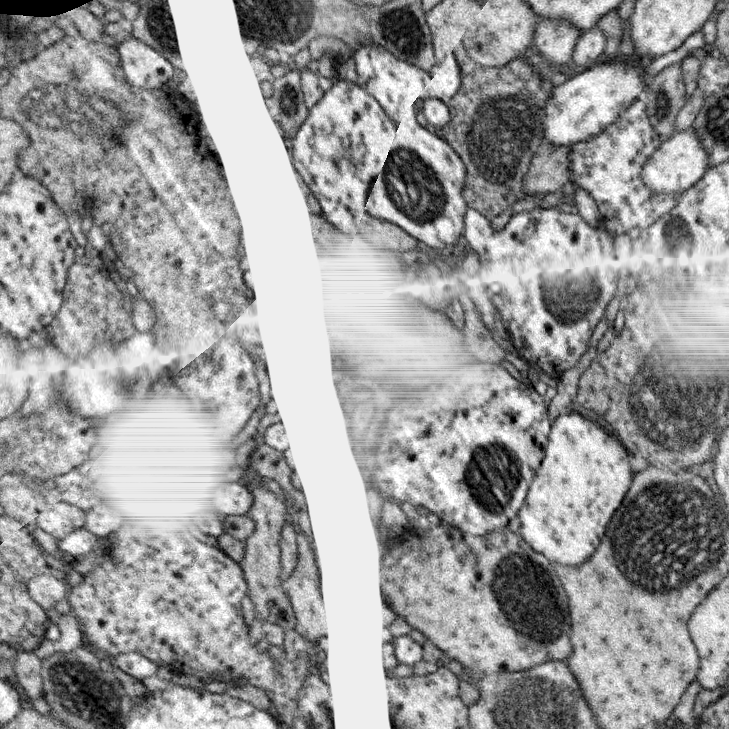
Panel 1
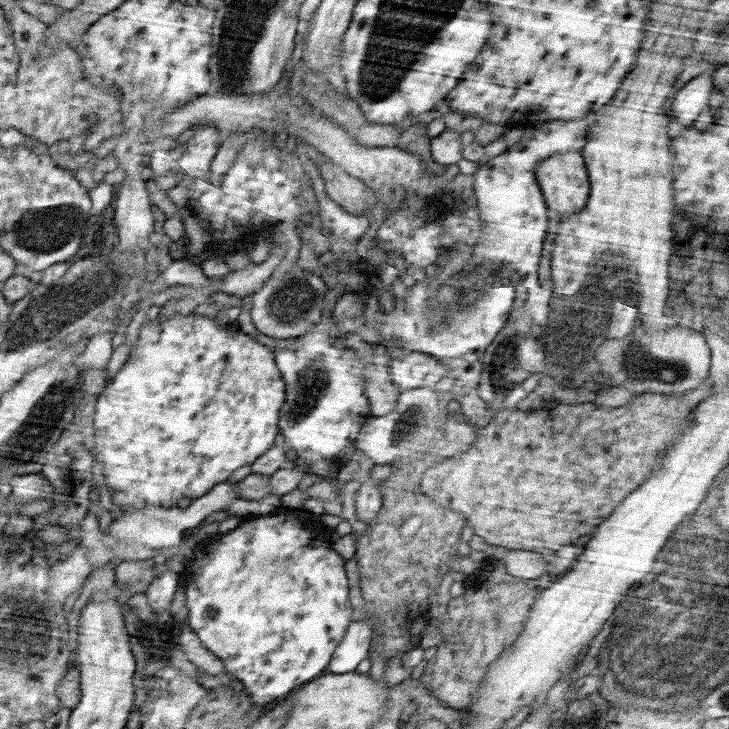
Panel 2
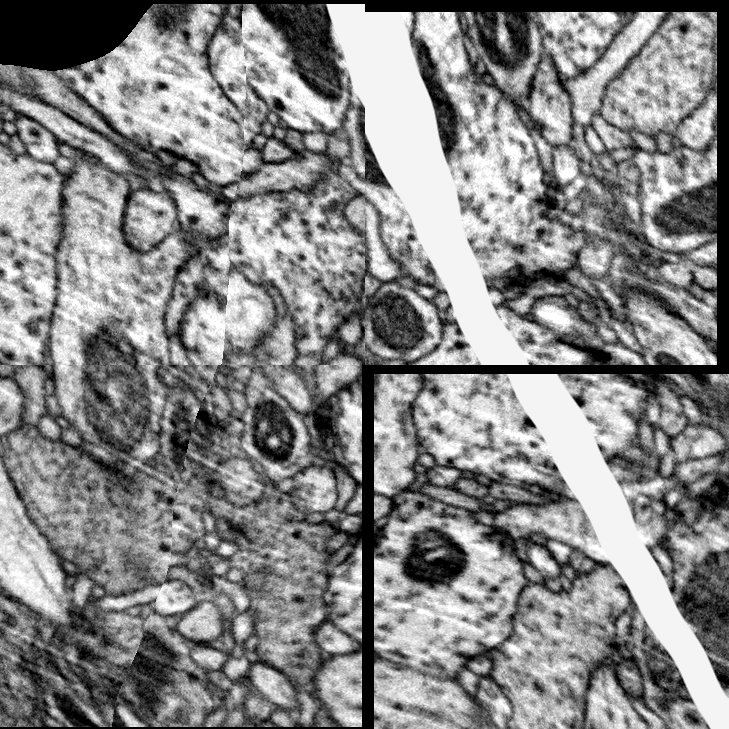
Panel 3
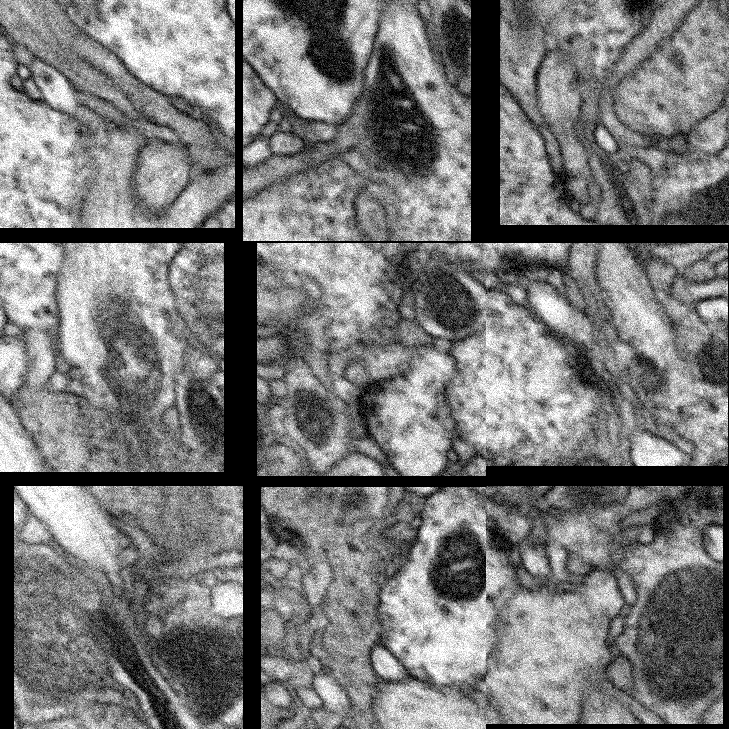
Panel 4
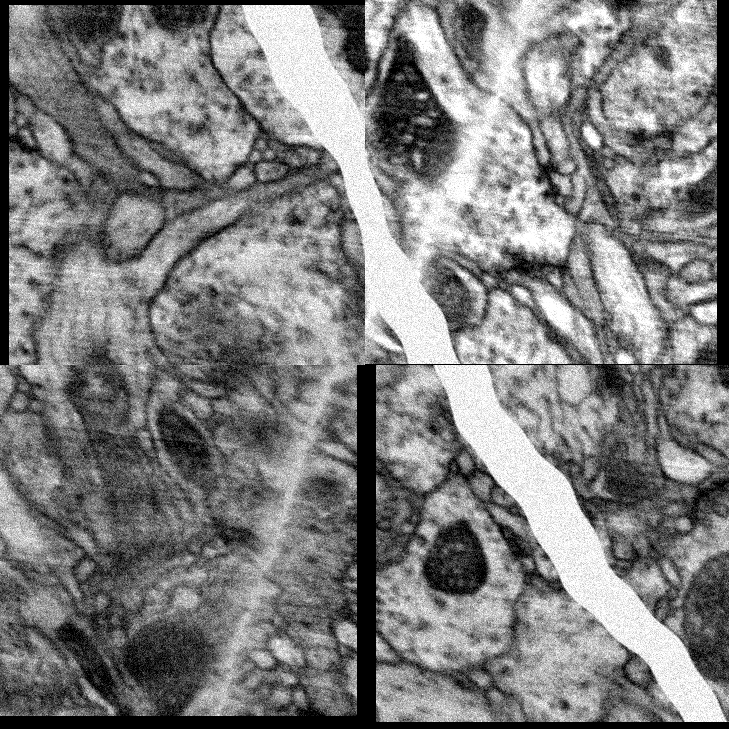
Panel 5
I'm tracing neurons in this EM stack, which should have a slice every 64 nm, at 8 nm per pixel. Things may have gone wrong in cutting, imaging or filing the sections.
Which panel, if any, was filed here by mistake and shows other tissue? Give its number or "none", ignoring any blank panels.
1

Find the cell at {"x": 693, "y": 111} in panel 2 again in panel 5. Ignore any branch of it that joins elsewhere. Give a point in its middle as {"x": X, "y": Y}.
{"x": 56, "y": 145}

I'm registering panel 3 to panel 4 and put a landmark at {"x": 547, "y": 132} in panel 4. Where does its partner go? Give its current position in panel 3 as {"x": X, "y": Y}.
{"x": 540, "y": 138}

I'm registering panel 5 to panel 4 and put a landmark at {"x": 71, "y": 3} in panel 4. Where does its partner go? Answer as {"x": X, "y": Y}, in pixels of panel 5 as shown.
{"x": 75, "y": 53}

